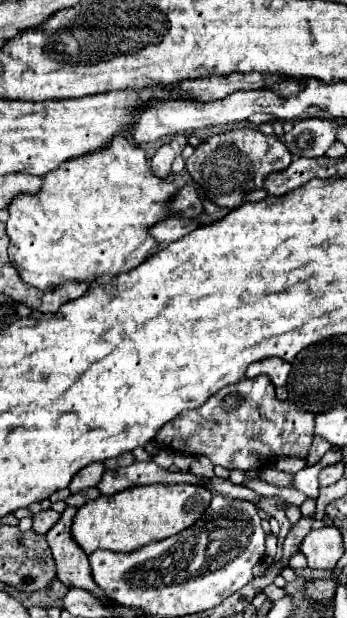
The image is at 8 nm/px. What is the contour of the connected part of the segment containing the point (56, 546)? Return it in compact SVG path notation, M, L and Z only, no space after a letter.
M66 506L66 510L60 514L60 520L46 534L46 540L48 540L50 550L54 554L54 560L56 560L56 576L66 586L86 588L94 596L108 600L104 596L104 592L100 592L100 588L96 588L96 582L92 582L88 556L72 540L70 524L72 524L74 514L76 514L76 508L74 506Z

